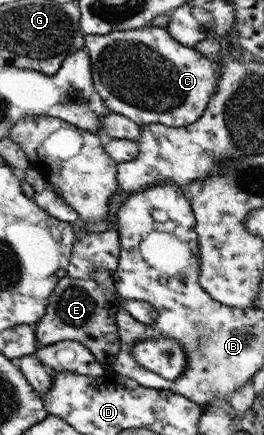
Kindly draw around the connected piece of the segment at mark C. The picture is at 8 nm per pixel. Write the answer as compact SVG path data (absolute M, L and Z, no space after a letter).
M151 26L106 35L86 36L86 51L98 94L107 104L108 112L122 114L140 126L160 123L169 127L187 127L201 119L218 87L217 59L205 57L190 45L180 44L165 27Z

